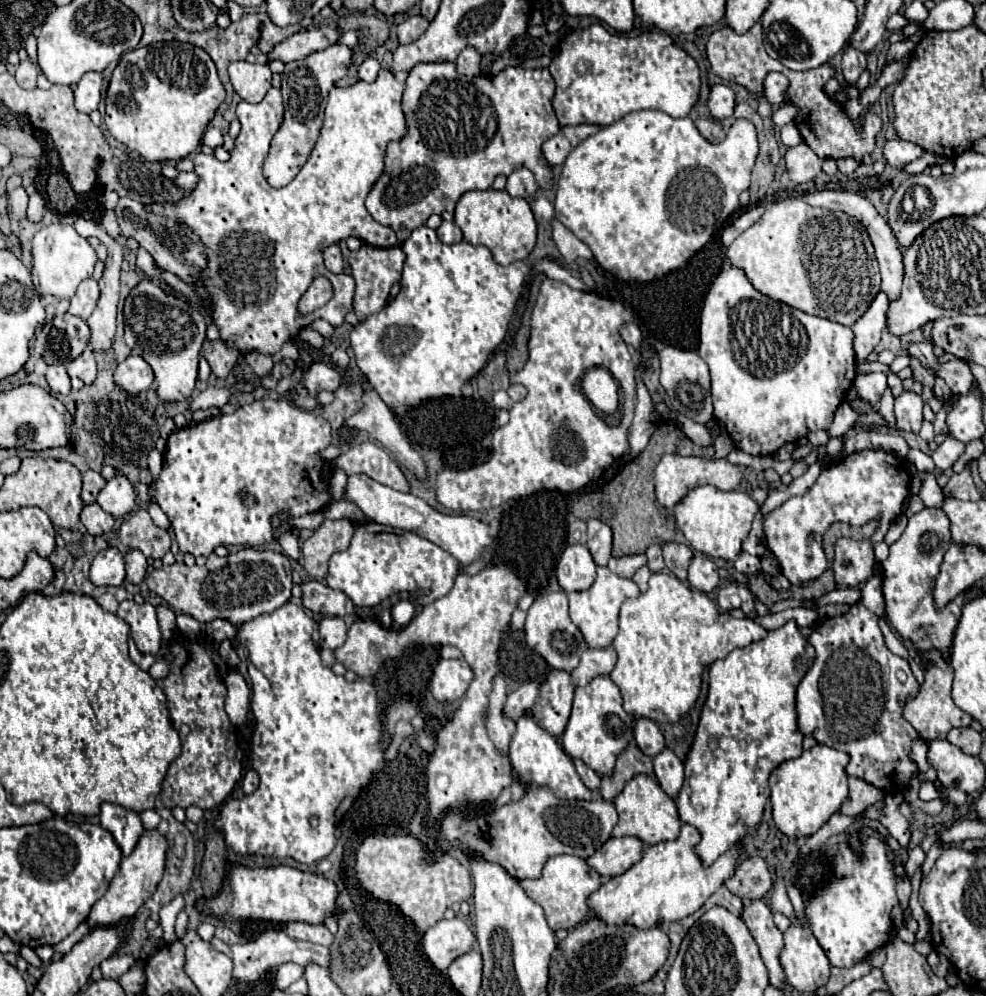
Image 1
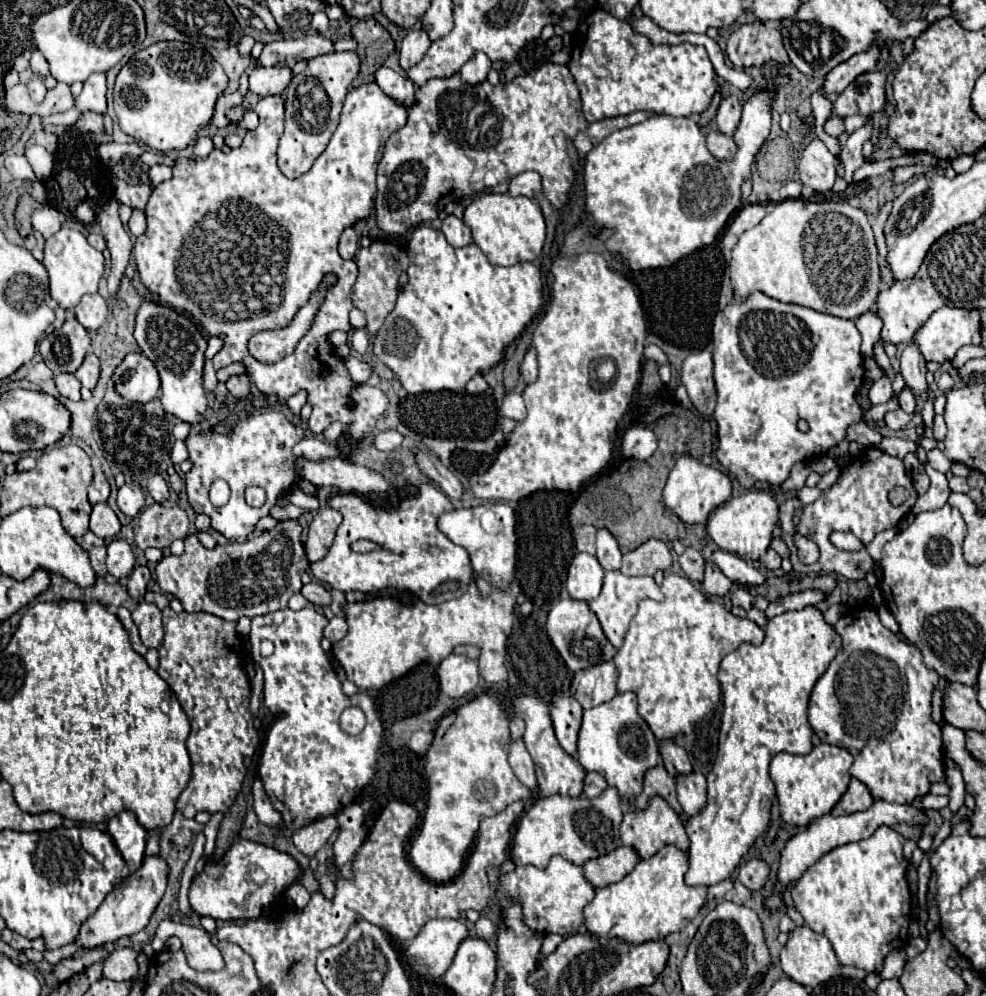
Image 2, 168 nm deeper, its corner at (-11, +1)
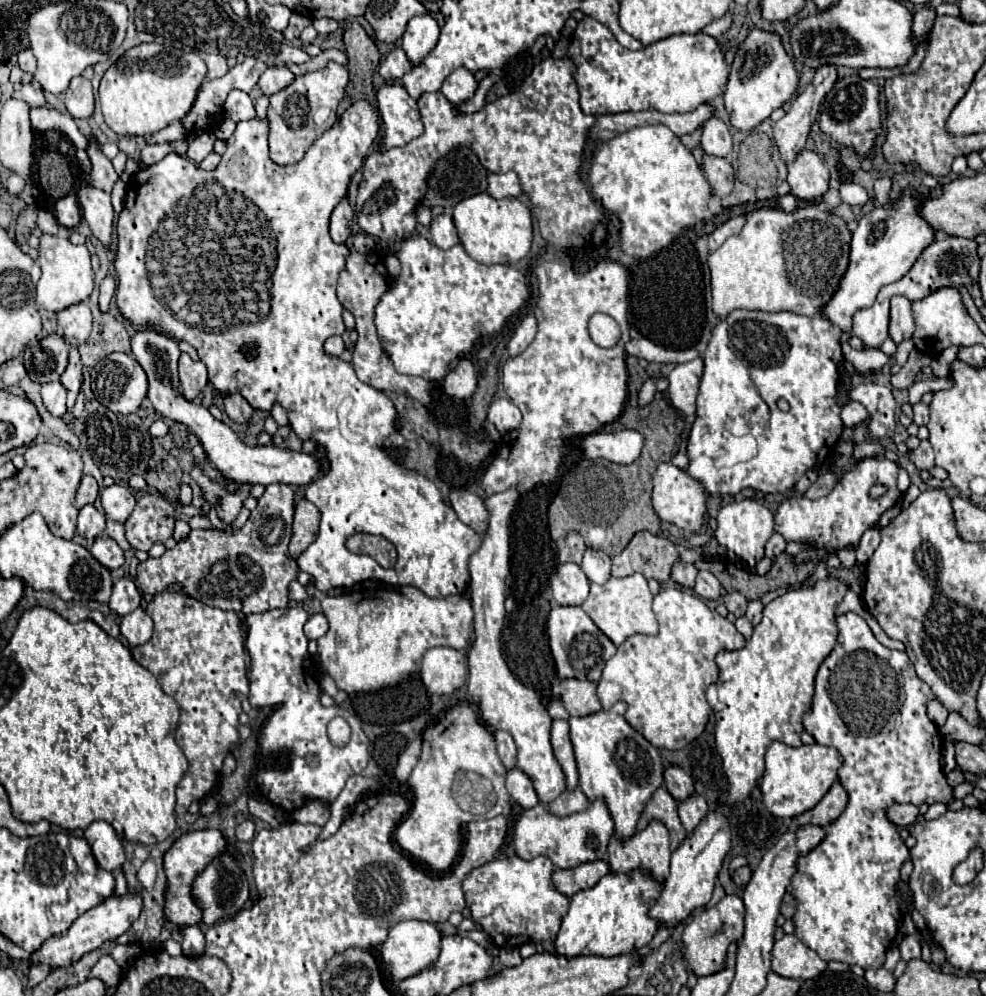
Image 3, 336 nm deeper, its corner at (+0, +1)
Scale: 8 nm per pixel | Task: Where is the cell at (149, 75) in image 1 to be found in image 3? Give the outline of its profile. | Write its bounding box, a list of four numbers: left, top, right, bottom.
[98,44,206,136]

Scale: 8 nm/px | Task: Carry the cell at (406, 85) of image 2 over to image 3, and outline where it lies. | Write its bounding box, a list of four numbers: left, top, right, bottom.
[376,82,424,152]

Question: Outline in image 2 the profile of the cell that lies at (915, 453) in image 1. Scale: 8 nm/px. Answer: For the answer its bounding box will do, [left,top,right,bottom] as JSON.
[927,448,951,472]

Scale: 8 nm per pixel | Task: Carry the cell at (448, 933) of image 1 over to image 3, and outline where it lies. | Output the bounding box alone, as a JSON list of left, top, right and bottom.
[380,920,442,980]

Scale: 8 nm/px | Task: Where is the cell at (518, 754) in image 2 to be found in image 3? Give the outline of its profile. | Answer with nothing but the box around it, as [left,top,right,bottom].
[506,768,540,810]

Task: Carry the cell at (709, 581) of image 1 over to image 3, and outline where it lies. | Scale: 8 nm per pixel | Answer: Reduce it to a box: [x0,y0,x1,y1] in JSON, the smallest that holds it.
[694,570,720,600]

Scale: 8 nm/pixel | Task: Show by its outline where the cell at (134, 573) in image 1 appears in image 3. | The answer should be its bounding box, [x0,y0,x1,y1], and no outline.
[108,578,142,616]

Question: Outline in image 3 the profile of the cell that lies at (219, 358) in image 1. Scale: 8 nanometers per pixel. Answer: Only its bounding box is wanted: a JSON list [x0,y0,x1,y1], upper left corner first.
[224,394,254,424]

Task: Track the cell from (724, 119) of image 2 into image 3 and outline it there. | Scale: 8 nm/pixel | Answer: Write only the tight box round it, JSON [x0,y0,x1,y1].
[702,116,732,158]

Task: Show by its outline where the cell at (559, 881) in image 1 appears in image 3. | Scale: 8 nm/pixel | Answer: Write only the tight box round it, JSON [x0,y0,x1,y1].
[462,856,568,948]

